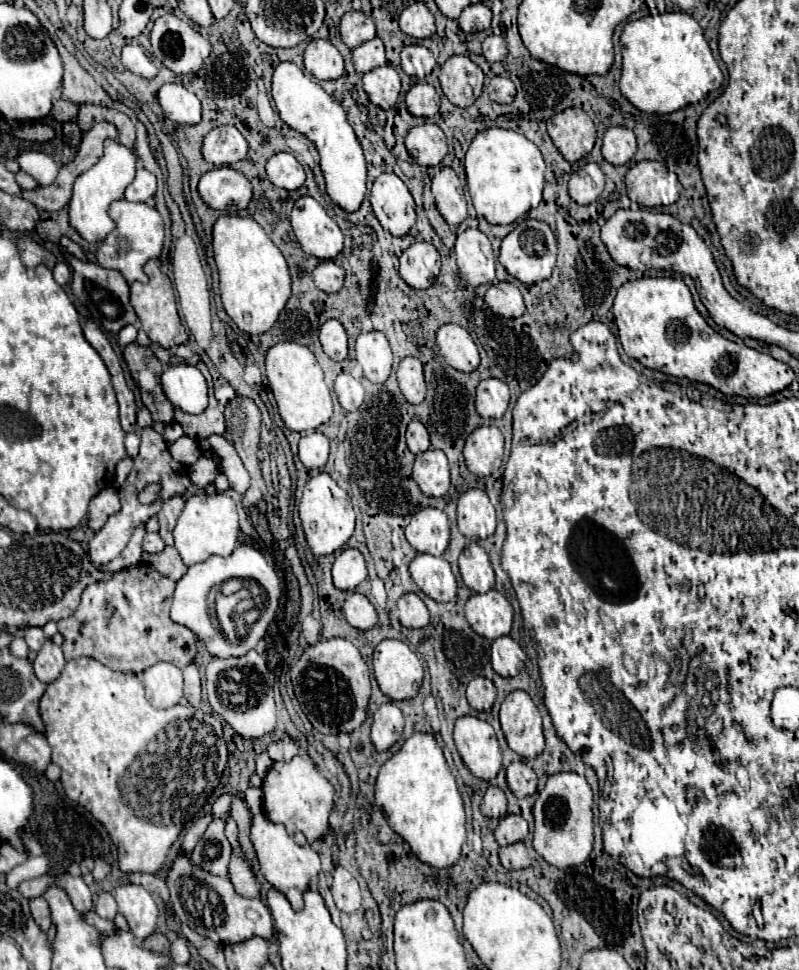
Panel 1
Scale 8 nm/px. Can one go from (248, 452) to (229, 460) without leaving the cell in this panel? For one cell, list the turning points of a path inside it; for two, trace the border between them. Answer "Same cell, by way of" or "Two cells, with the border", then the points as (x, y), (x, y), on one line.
Two cells, with the border (225, 435), (240, 455), (251, 478), (249, 488), (243, 495)

